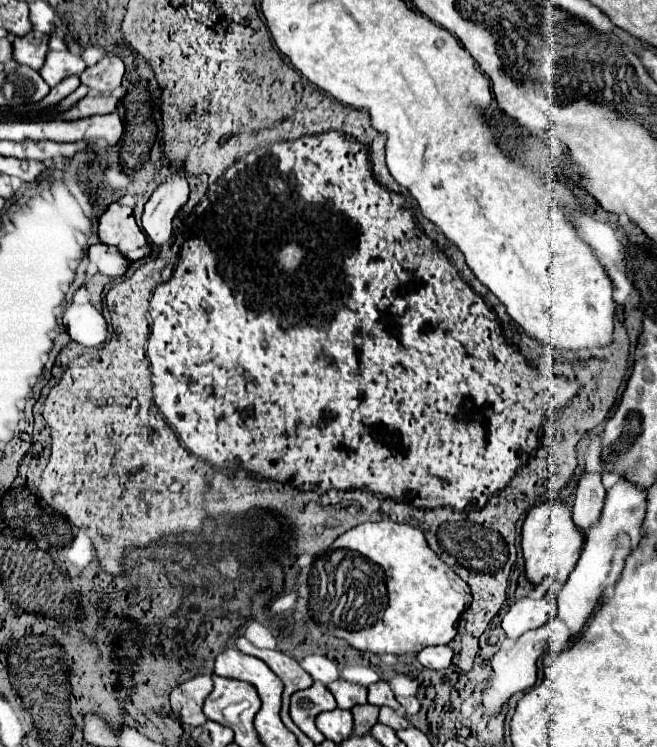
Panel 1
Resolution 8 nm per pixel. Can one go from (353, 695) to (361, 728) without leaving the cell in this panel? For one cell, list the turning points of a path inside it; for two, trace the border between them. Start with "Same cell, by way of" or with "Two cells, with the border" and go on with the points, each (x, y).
Two cells, with the border (351, 710), (354, 706), (360, 706), (360, 704), (365, 704), (368, 702)

